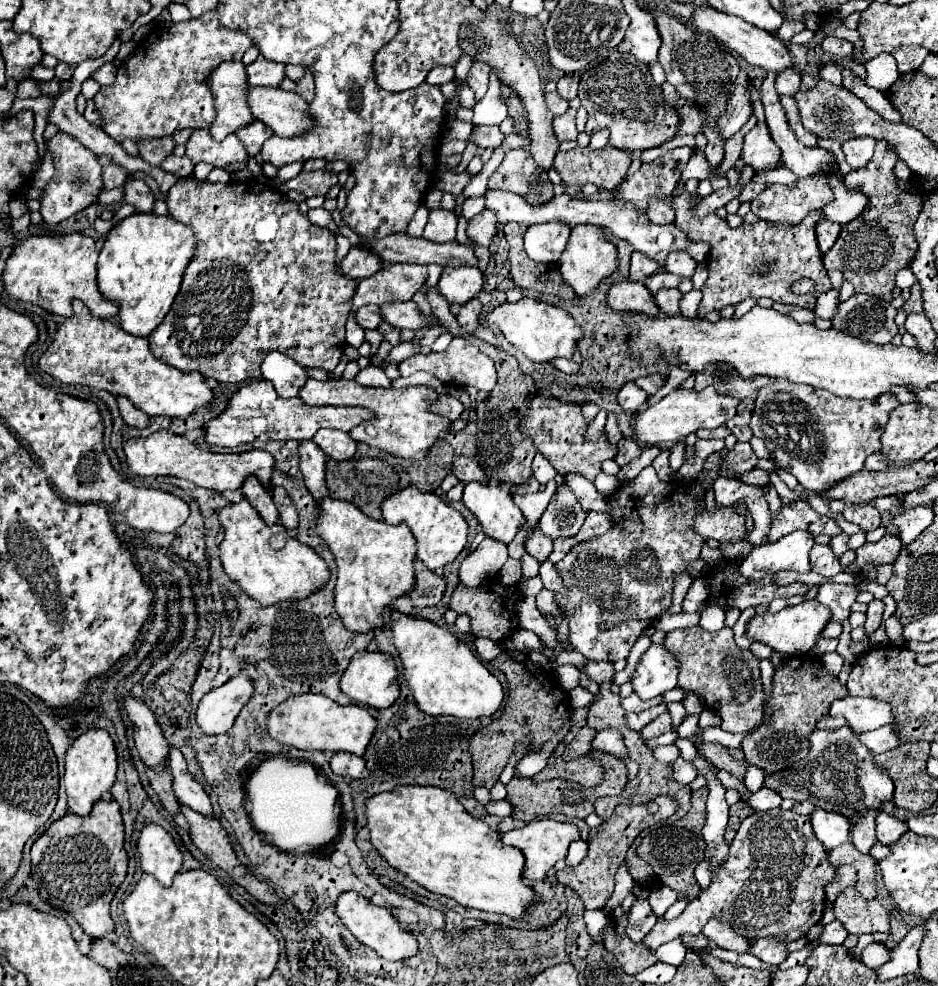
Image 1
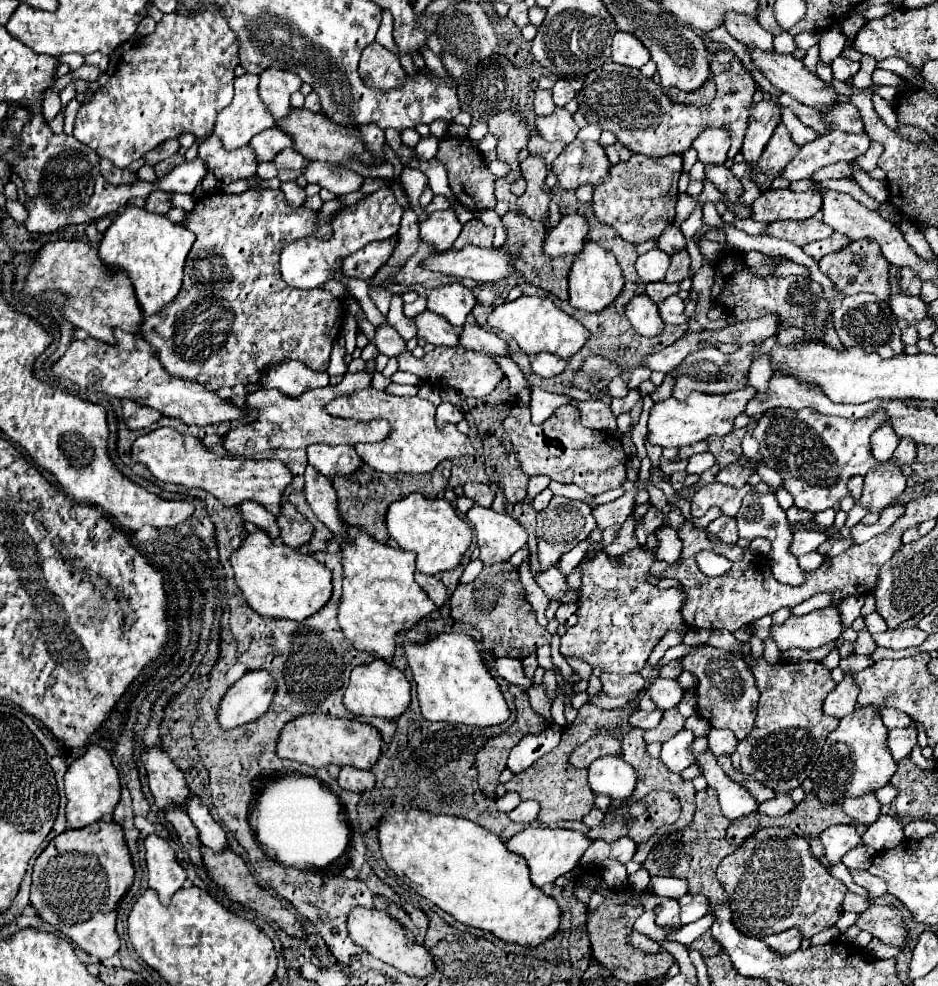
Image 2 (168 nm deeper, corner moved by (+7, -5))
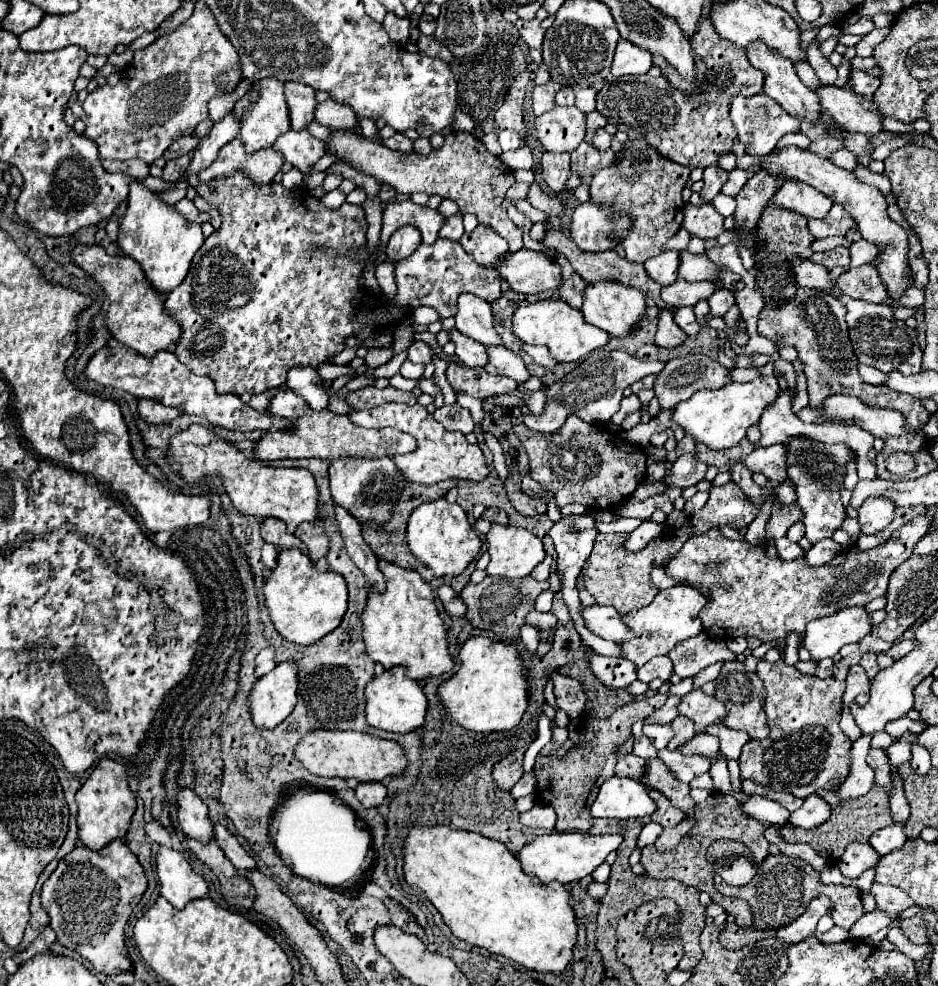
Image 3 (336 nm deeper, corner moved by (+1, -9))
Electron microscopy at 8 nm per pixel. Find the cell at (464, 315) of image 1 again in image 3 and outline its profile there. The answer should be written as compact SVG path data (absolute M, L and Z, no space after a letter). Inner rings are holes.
M498 345L498 347L488 347L488 355L490 355L490 361L488 365L484 367L490 375L504 375L504 377L510 377L514 379L518 385L520 383L526 383L530 373L522 361L520 355L514 355L512 351L508 351L504 345Z

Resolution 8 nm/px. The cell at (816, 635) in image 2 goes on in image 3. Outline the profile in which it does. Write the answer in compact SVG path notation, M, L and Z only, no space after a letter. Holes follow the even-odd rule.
M846 607L830 617L808 623L802 647L812 653L814 661L834 657L844 645L858 643L872 631L870 613L864 607Z

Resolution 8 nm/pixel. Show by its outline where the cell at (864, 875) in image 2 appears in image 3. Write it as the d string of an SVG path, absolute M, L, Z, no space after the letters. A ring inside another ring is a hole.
M874 883L870 893L876 897L878 909L884 911L884 913L890 915L890 917L898 917L904 909L916 905L916 903L910 899L910 895L906 895L902 889L892 887L892 885L880 885L880 883Z

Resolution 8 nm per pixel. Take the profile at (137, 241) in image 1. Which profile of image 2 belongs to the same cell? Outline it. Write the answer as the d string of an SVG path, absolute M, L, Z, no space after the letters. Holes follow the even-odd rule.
M130 205L106 229L104 239L98 245L98 257L108 271L124 271L130 277L134 291L136 291L136 299L138 299L140 309L142 309L142 315L150 317L150 315L160 313L164 307L168 307L168 303L178 295L178 291L182 287L182 279L184 279L184 261L186 261L186 255L188 255L192 243L194 243L192 231L184 229L178 223L168 221L164 215L148 213L144 209Z

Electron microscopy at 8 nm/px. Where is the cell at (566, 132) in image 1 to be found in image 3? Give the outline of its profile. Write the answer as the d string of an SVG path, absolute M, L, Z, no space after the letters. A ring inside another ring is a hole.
M554 107L536 117L534 129L546 151L572 153L586 137L586 117L576 107Z

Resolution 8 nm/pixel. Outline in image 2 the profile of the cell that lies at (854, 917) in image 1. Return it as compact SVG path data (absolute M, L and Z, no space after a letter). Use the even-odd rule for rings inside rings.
M878 903L868 905L868 909L858 915L856 927L870 931L874 937L878 937L886 945L898 947L904 943L904 937L906 937L902 913L894 907L884 907Z

